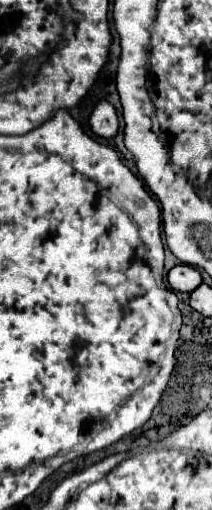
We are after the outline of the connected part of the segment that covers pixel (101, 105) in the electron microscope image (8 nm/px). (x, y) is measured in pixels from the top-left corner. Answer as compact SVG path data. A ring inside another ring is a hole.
M98 101L90 113L90 127L98 137L114 137L118 131L118 117L116 109L108 101Z

